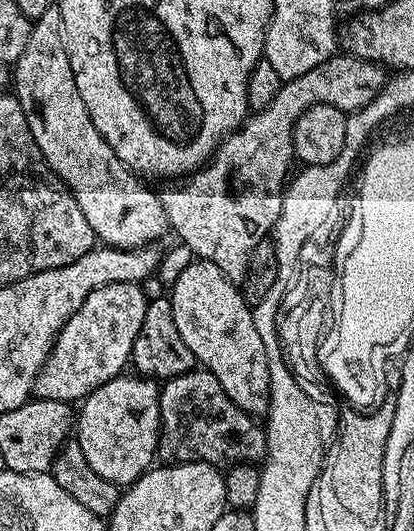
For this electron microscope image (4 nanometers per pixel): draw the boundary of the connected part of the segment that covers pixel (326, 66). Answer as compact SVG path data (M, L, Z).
M336 53L329 56L325 61L321 61L321 65L317 65L317 69L309 69L309 73L301 73L301 77L296 79L286 80L280 86L277 97L273 97L273 101L263 111L256 111L250 117L243 120L243 125L236 129L233 134L228 135L222 143L215 149L214 155L203 164L197 171L191 172L182 180L183 187L175 187L172 191L162 192L161 202L165 209L165 217L167 218L167 226L175 235L192 251L192 256L209 261L213 265L217 265L217 269L221 269L221 273L225 273L225 277L229 277L232 281L242 281L247 275L249 269L249 261L251 260L251 254L253 249L257 249L257 245L261 245L263 239L268 238L275 230L275 222L281 217L281 205L283 204L283 192L289 182L289 176L292 174L291 163L296 162L295 150L293 149L293 129L297 125L297 121L301 118L305 112L309 109L313 109L313 105L333 105L337 109L348 113L354 113L363 107L367 107L379 94L382 93L384 87L389 82L389 75L384 68L380 67L378 63L369 61L368 59L362 59L356 55L349 55L346 53Z

